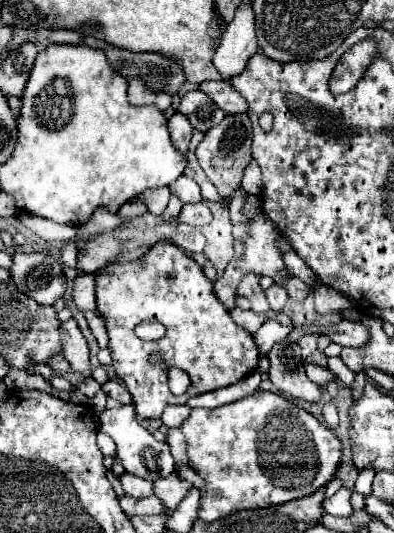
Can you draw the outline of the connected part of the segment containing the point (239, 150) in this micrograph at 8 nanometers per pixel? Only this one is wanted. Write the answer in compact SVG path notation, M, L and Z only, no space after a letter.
M232 114L232 116L226 116L222 120L222 124L214 126L210 132L206 132L204 140L196 148L196 156L198 156L202 170L206 172L206 176L210 178L210 182L216 186L218 194L224 200L228 200L234 194L234 190L240 188L242 172L244 172L246 164L250 164L250 160L252 160L250 144L252 144L252 124L250 124L248 114Z

